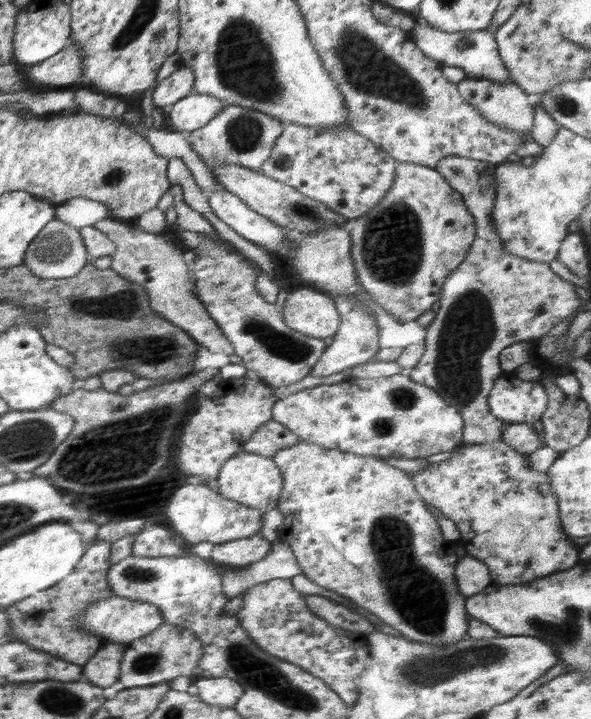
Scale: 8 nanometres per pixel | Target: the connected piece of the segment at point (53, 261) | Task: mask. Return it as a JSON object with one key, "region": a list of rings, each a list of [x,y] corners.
{"region":[[[57,218],[52,219],[36,235],[24,253],[23,264],[40,278],[70,278],[76,276],[88,263],[87,250],[78,228]]]}

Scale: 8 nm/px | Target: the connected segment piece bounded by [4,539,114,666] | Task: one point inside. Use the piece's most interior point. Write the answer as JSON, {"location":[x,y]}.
{"location":[48,620]}

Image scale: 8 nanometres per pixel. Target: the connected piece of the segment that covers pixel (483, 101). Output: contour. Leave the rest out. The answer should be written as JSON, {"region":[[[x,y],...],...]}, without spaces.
{"region":[[[466,77],[457,84],[457,89],[466,104],[472,105],[488,122],[502,125],[519,133],[529,135],[534,124],[535,108],[532,97],[526,95],[517,84],[501,83],[488,79],[479,79],[478,77]]]}

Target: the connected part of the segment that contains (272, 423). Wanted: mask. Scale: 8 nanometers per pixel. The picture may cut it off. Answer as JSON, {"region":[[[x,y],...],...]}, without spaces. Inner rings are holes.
{"region":[[[273,418],[256,429],[242,450],[271,457],[275,452],[298,444],[300,437]]]}

